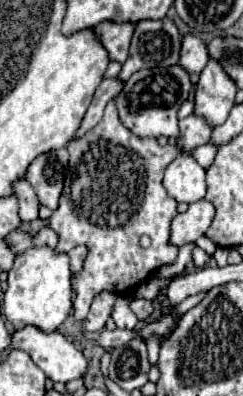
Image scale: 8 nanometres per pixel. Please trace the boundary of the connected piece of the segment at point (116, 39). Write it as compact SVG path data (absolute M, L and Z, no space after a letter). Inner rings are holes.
M110 20L96 26L96 34L102 38L102 44L110 54L110 60L118 60L122 64L126 62L134 28L136 24L112 24Z

